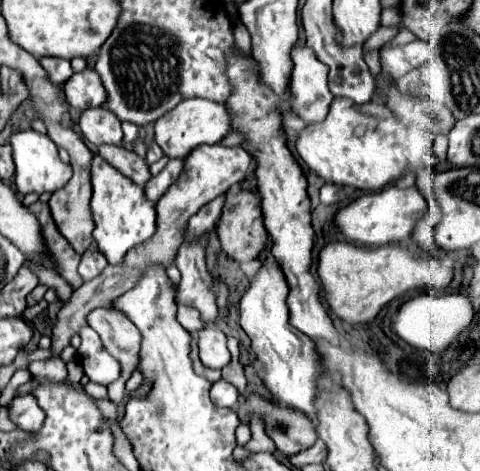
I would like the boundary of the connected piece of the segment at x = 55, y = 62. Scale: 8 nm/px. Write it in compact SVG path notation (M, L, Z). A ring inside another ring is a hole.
M44 57L44 59L38 59L38 63L44 67L46 75L48 75L48 77L52 79L52 83L56 83L56 85L66 83L66 81L70 79L70 75L74 73L68 59L60 59L60 57Z

